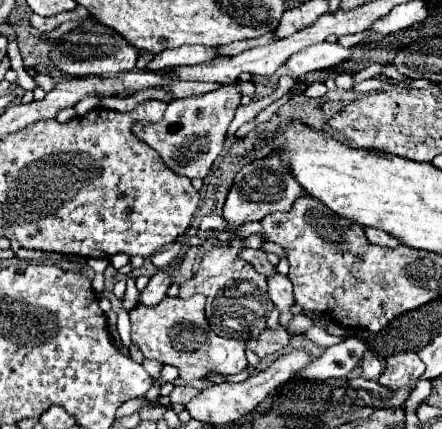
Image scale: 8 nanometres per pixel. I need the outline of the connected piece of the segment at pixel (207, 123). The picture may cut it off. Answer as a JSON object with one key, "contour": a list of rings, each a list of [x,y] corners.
{"contour":[[[221,85],[211,93],[167,103],[167,111],[159,123],[133,123],[131,131],[153,151],[157,151],[157,155],[163,159],[163,165],[171,167],[171,171],[189,179],[203,179],[223,149],[225,133],[239,107],[239,99],[241,93],[233,85]]]}

